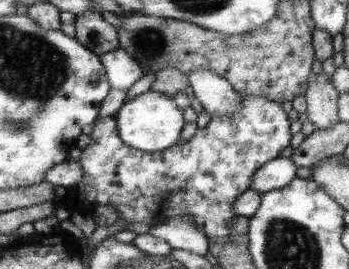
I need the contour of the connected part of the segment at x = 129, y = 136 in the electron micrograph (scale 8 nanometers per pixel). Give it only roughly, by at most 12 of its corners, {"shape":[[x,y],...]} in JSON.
{"shape":[[157,91],[126,99],[114,118],[121,141],[169,149],[184,126]]}

